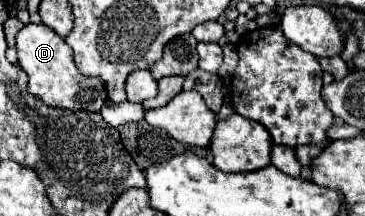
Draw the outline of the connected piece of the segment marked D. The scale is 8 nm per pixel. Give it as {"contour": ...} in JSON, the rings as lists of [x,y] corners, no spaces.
{"contour":[[[27,24],[19,32],[17,64],[29,76],[27,92],[51,108],[73,110],[73,112],[77,110],[99,112],[105,106],[107,92],[103,90],[103,82],[99,82],[97,78],[83,78],[83,74],[79,74],[75,68],[71,46],[45,24]]]}

